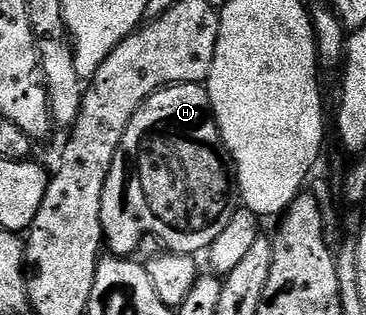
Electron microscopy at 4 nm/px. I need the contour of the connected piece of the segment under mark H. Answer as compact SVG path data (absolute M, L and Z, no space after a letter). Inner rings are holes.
M181 82L178 86L157 90L138 109L136 116L132 116L132 124L128 124L128 132L124 132L124 140L112 160L100 204L103 223L110 227L127 222L134 230L162 238L167 251L198 256L201 250L202 253L209 251L239 207L236 167L220 136L205 85Z

